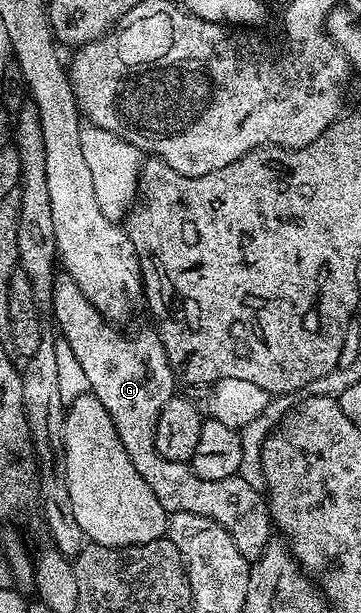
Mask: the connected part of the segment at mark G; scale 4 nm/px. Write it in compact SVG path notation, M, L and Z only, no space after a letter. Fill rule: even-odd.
M68 276L56 279L51 303L52 310L54 316L57 317L58 324L61 325L59 334L61 338L65 337L62 338L64 345L69 346L75 360L79 360L89 390L99 400L99 404L103 404L103 408L107 408L107 412L115 424L115 432L119 432L119 440L123 440L123 452L127 452L127 456L131 456L131 464L135 464L135 472L139 472L139 476L143 476L143 480L147 480L151 492L155 492L155 500L159 500L159 504L163 504L166 515L191 512L199 516L207 516L211 520L215 520L215 524L227 528L231 540L235 540L235 548L239 548L239 552L244 558L260 559L264 555L265 549L269 547L271 541L269 533L274 533L275 530L269 517L269 504L264 493L251 488L246 480L238 476L227 480L203 480L199 476L195 476L192 465L167 460L153 447L153 433L157 427L159 412L163 412L163 404L167 404L167 400L175 397L173 365L167 360L167 352L161 343L160 333L156 329L150 328L150 330L141 330L138 334L124 334L121 331L124 329L118 328L109 319L104 318L95 308L95 304L91 304L91 300L87 300L87 296L83 296L79 284L73 282Z

